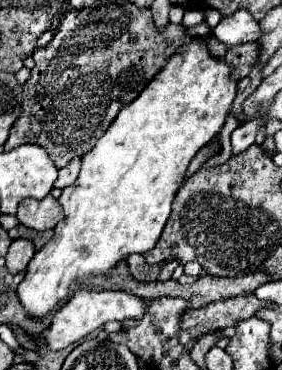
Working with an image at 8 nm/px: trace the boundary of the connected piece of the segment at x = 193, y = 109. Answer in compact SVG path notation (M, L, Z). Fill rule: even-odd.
M199 41L185 43L155 79L139 93L139 97L123 107L111 127L99 137L95 147L81 157L81 173L73 185L59 195L63 219L55 225L53 239L43 245L29 261L23 281L17 287L17 297L27 317L43 319L61 299L69 297L71 285L83 277L109 273L121 259L133 253L147 253L155 247L165 221L171 213L171 201L179 189L189 161L195 153L217 137L227 119L229 107L237 93L237 81L229 77L231 67L209 55Z

